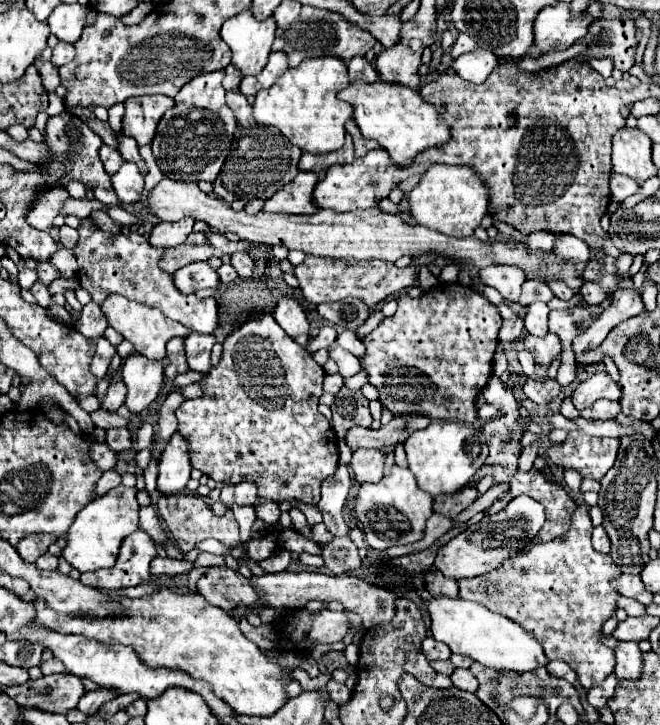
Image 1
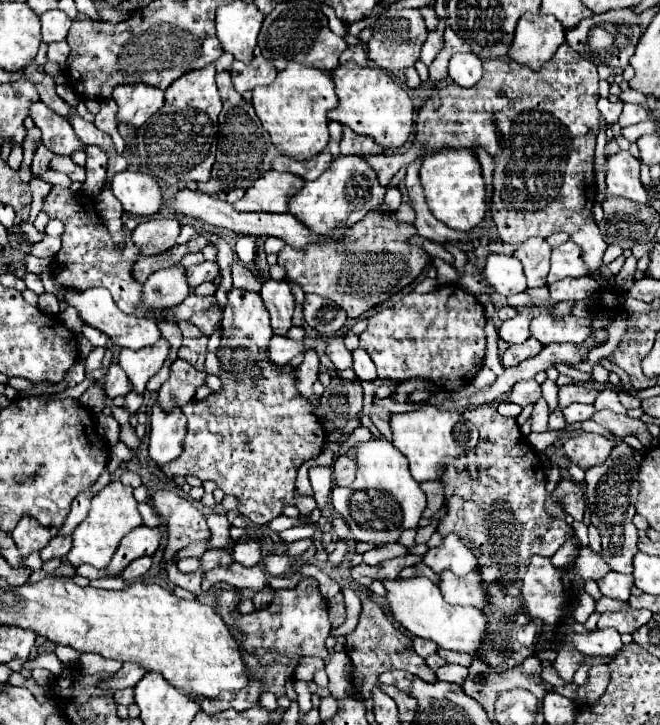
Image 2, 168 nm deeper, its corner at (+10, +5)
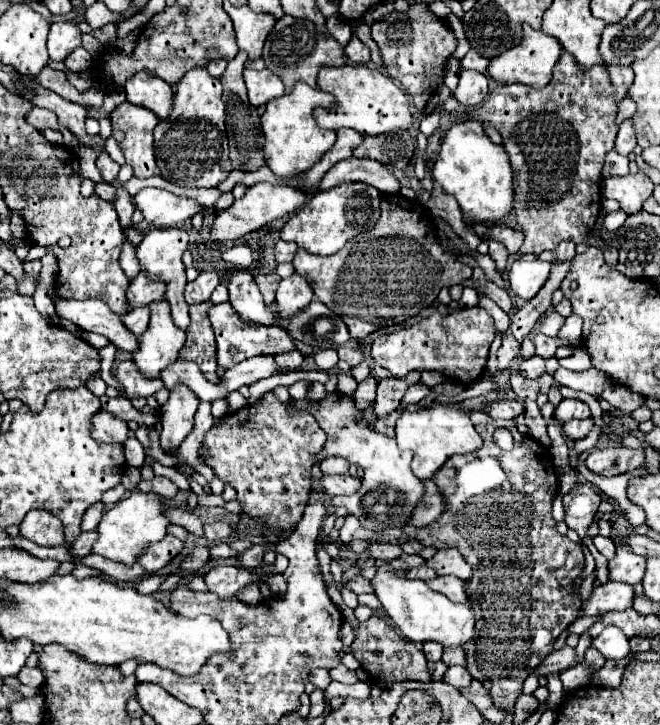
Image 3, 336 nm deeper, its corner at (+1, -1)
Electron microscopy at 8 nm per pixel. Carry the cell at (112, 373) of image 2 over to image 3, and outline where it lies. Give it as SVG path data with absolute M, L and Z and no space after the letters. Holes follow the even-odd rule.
M130 360L130 362L120 362L120 364L116 364L116 368L114 368L114 376L116 376L116 380L122 384L122 388L124 388L124 392L126 392L126 398L134 398L134 396L144 396L144 398L148 398L148 396L152 396L152 394L156 394L164 384L162 384L162 380L158 378L158 380L146 380L140 372L138 372L138 368L134 368L134 362Z

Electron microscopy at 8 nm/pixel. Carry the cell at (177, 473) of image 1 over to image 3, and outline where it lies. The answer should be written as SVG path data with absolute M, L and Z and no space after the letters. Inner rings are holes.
M184 384L170 392L166 406L160 408L160 446L162 450L174 452L184 442L184 438L194 428L194 414L198 408L198 398Z

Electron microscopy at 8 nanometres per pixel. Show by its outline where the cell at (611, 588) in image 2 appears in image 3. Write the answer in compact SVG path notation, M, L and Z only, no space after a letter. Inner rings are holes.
M606 582L596 586L590 598L584 602L582 616L604 614L612 610L630 610L634 598L634 588L626 582Z

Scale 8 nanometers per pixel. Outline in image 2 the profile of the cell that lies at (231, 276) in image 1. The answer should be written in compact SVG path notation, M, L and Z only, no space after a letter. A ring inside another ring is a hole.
M203 262L199 266L191 266L187 268L187 278L189 278L189 288L197 288L199 284L207 282L207 280L215 280L215 276L219 274L219 266L215 262Z

